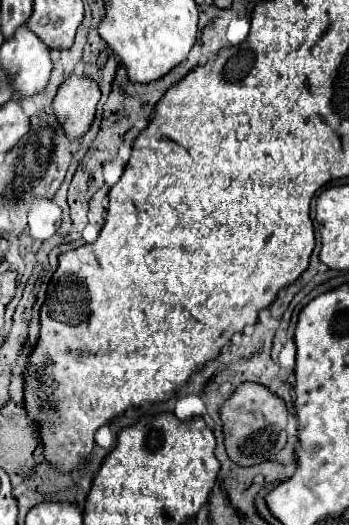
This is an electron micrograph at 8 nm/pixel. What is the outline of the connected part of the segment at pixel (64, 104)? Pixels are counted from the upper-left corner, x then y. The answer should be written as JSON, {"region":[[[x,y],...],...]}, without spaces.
{"region":[[[73,72],[59,86],[53,106],[69,138],[79,138],[89,130],[95,118],[95,106],[99,98],[101,98],[101,90],[97,82],[85,74]]]}

